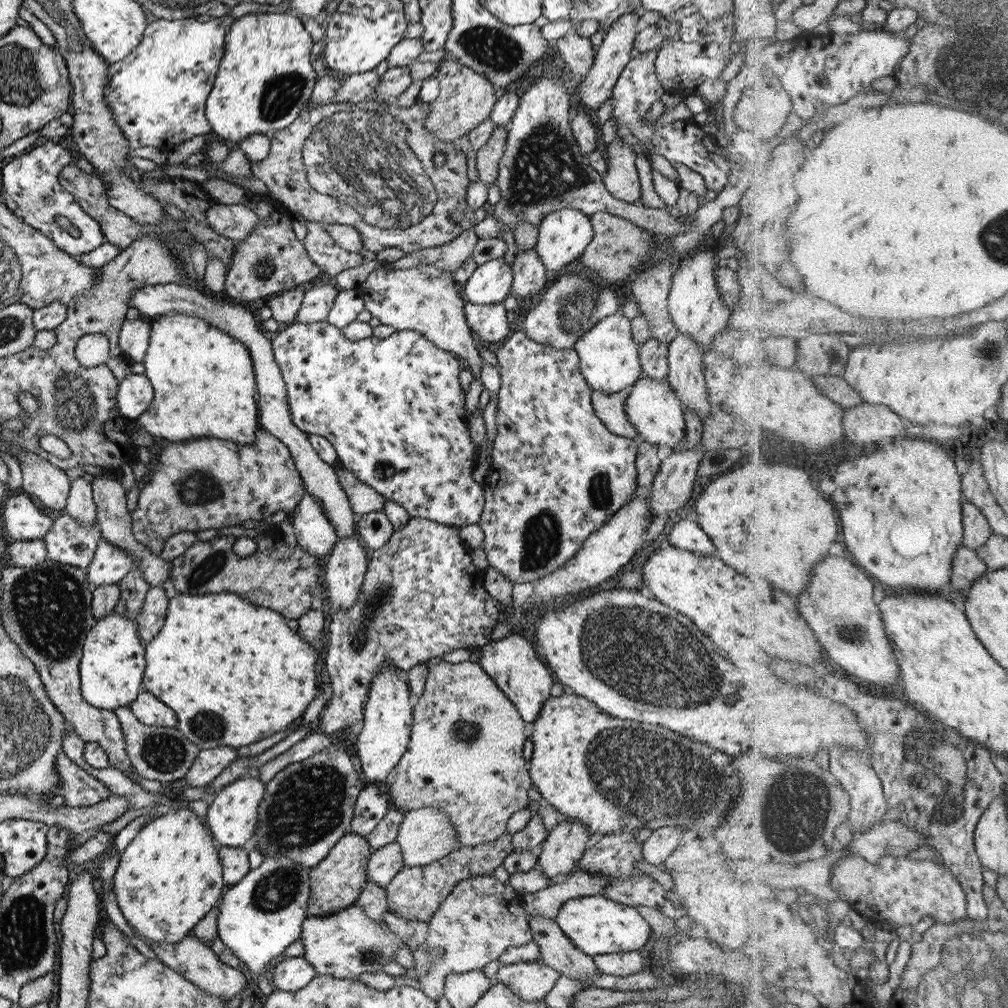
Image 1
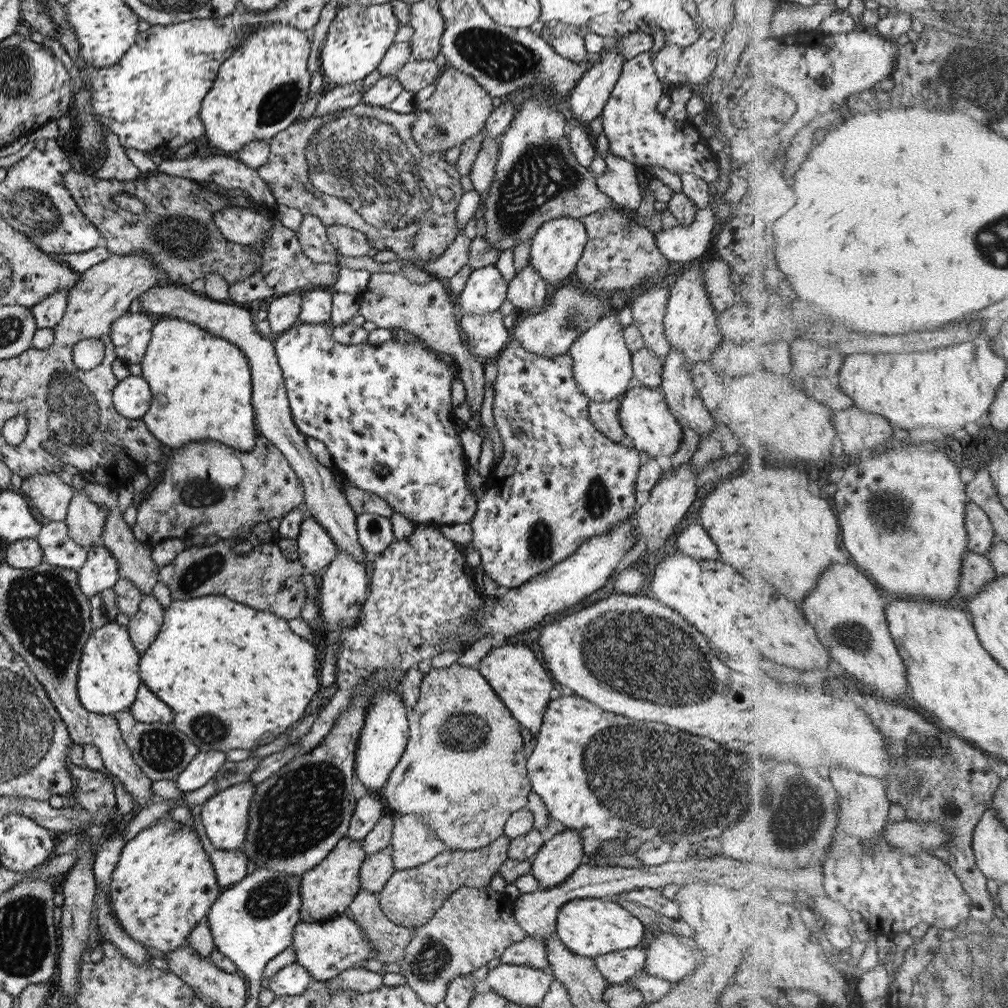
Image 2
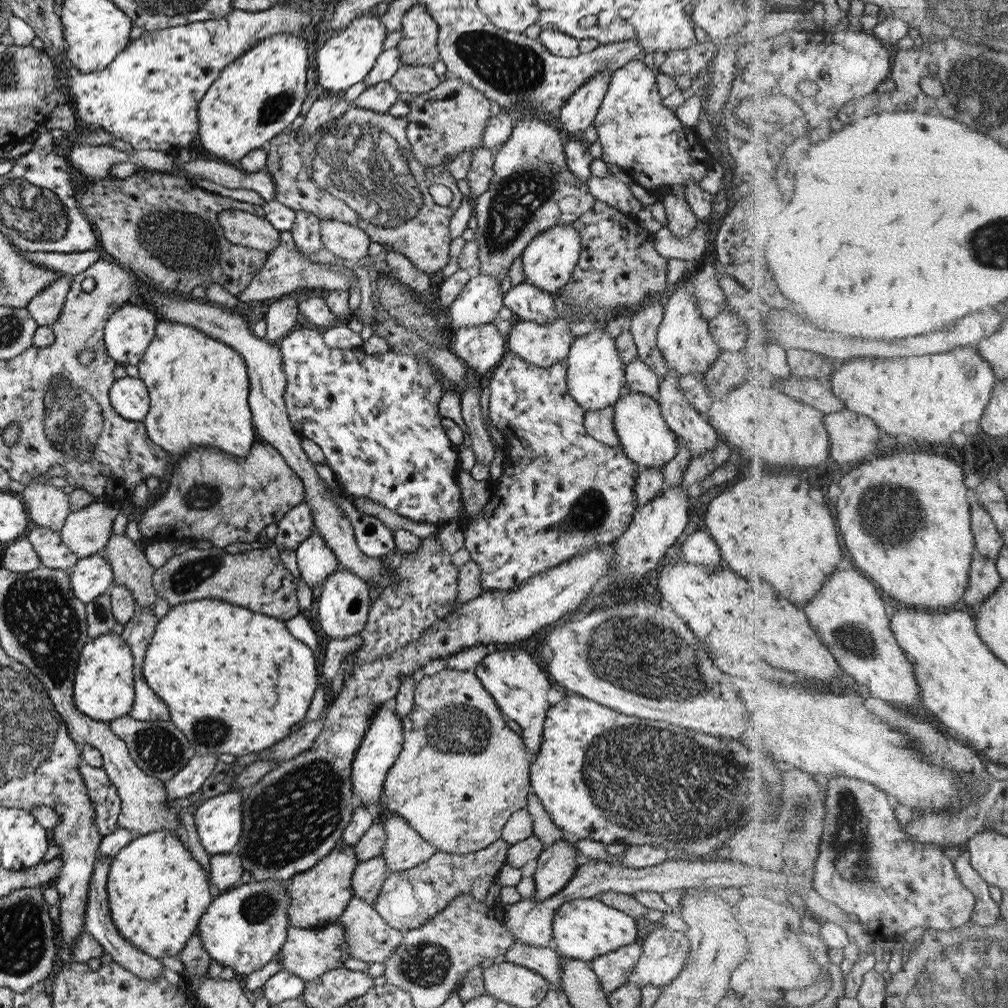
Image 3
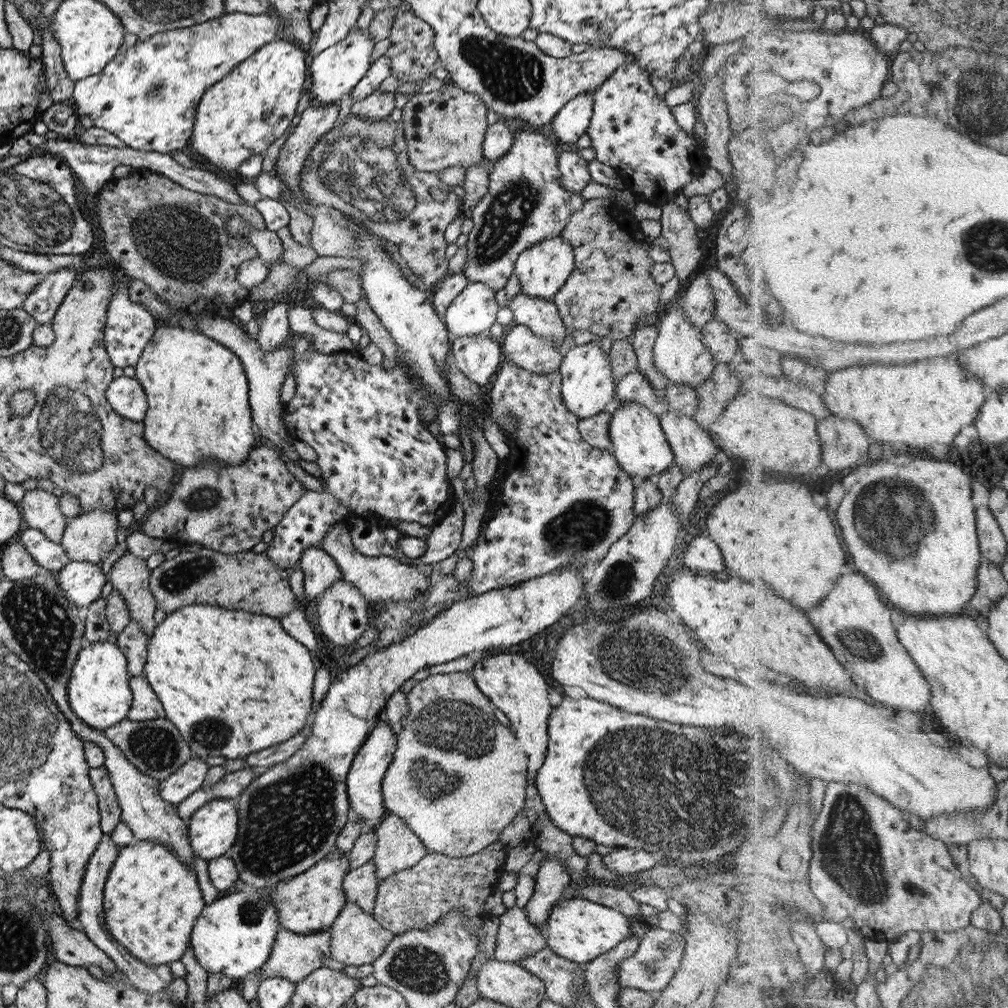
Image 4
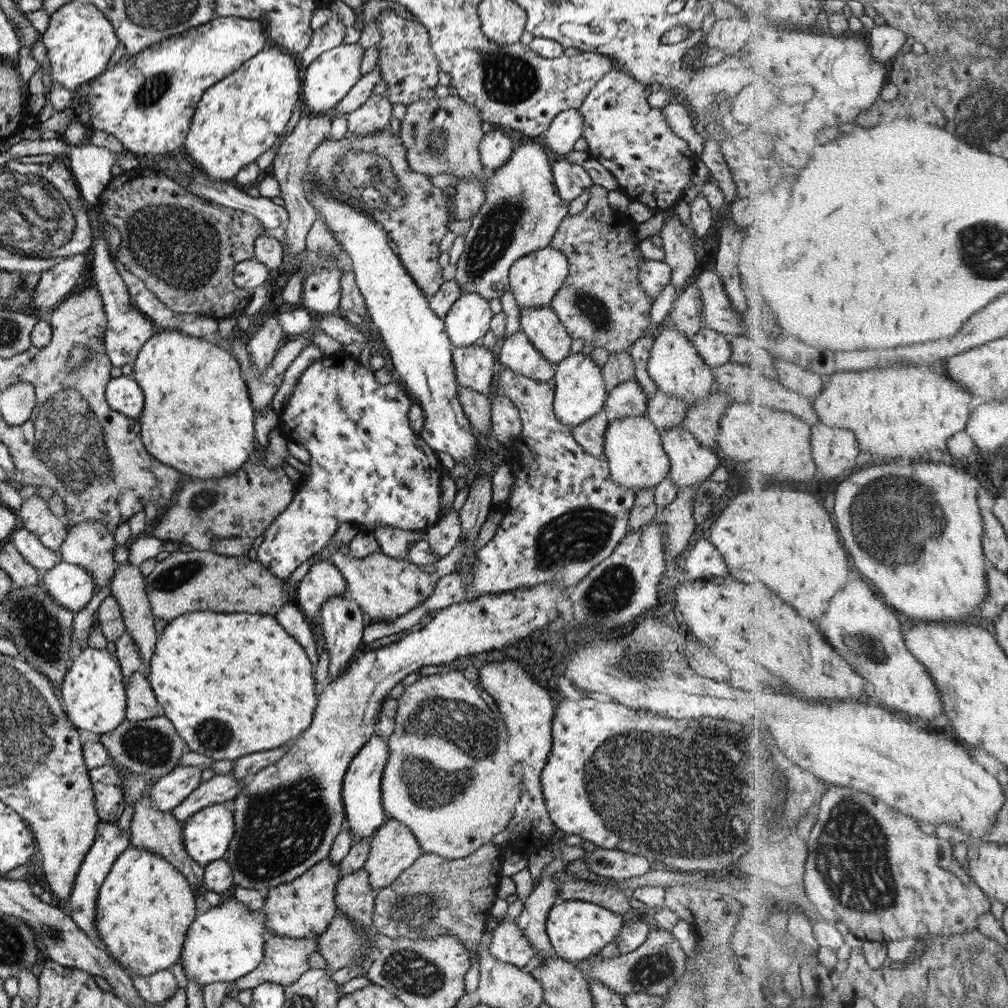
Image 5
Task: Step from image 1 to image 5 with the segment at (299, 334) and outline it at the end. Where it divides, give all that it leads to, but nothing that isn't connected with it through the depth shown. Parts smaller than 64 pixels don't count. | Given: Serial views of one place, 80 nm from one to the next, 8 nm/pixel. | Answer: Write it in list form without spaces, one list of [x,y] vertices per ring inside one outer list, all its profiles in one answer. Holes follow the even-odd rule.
[[[343,352],[321,357],[319,360],[307,365],[303,372],[295,381],[295,387],[292,394],[288,398],[288,402],[284,404],[282,412],[278,415],[278,425],[281,434],[288,442],[301,443],[309,453],[310,459],[308,462],[308,472],[303,473],[302,480],[305,480],[303,485],[296,485],[297,491],[293,495],[291,502],[280,512],[273,522],[263,531],[262,542],[258,546],[257,561],[265,566],[273,576],[277,579],[287,580],[299,566],[306,562],[309,558],[319,553],[323,546],[326,546],[331,539],[332,534],[337,530],[338,526],[343,523],[351,523],[357,525],[359,529],[365,532],[374,531],[376,528],[389,527],[398,528],[406,531],[421,531],[429,527],[435,526],[440,514],[440,479],[444,475],[443,469],[439,464],[439,459],[434,450],[422,439],[422,436],[416,434],[409,427],[407,419],[407,410],[412,404],[410,394],[403,388],[399,379],[392,377],[387,384],[379,384],[375,381],[372,372],[365,369],[361,363],[357,363],[349,355]]]

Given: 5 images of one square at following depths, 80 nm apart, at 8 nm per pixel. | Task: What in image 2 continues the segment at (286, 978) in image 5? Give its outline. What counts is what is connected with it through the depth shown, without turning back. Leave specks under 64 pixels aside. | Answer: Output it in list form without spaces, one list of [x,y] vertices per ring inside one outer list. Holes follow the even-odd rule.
[[[345,914],[332,919],[315,922],[301,922],[294,926],[292,944],[295,964],[303,967],[311,980],[325,981],[335,978],[347,968],[360,968],[361,962],[372,958],[372,946],[362,928]]]

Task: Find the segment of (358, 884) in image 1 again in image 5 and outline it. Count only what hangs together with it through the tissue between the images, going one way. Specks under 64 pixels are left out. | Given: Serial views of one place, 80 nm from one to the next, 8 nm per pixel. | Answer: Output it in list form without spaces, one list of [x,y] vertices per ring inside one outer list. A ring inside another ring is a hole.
[[[322,858],[301,876],[266,890],[264,925],[267,935],[281,935],[294,939],[317,938],[325,932],[330,920],[336,915],[334,901],[336,882],[340,879],[339,862]]]

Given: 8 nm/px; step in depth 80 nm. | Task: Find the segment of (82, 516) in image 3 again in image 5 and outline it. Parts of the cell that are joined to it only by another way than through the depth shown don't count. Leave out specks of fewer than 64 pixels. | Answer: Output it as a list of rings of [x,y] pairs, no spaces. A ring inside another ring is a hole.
[[[87,519],[68,528],[65,540],[63,540],[58,552],[61,562],[73,564],[73,566],[81,566],[81,568],[85,568],[91,574],[89,578],[93,578],[93,586],[95,586],[95,591],[93,592],[96,595],[96,592],[99,592],[102,587],[110,586],[111,580],[113,580],[113,572],[119,566],[113,561],[115,546],[113,532],[105,526],[103,521]]]

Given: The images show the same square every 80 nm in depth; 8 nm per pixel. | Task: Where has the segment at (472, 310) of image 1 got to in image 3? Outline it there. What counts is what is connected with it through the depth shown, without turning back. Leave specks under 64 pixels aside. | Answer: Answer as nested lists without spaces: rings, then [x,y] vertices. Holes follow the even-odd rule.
[[[495,322],[458,328],[448,341],[448,349],[480,380],[491,373],[506,353],[506,339],[497,331]]]

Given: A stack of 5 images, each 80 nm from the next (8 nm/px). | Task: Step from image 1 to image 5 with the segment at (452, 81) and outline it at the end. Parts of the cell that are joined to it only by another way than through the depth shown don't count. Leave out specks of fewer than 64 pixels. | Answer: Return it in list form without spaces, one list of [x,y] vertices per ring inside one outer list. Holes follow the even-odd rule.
[[[452,92],[445,98],[429,98],[407,104],[400,124],[399,142],[406,151],[406,161],[413,172],[432,177],[449,173],[460,180],[477,177],[484,190],[487,173],[483,170],[478,147],[483,132],[477,110],[471,104],[463,104]]]

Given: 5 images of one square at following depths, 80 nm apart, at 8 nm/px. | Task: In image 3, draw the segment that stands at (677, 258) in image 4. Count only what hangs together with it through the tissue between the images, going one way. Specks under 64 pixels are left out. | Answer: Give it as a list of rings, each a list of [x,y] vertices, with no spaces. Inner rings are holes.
[[[677,194],[665,195],[661,203],[665,211],[665,219],[667,219],[667,227],[672,235],[678,240],[685,238],[694,229],[697,219],[693,216],[693,212],[689,210],[689,206],[684,201],[684,197]]]

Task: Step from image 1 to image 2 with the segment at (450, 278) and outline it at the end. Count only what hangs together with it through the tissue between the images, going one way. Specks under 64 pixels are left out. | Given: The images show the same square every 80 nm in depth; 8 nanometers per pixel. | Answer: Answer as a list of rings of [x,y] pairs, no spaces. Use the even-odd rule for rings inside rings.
[[[374,272],[370,274],[367,286],[357,296],[358,314],[373,322],[377,328],[400,328],[420,339],[423,346],[439,354],[447,354],[455,360],[456,374],[465,387],[465,400],[471,405],[470,424],[479,432],[483,441],[481,423],[477,416],[483,396],[485,380],[483,379],[483,364],[473,354],[469,354],[467,345],[462,341],[460,326],[456,319],[455,300],[448,293],[446,281],[429,274],[426,282],[416,284],[409,282],[399,273]]]

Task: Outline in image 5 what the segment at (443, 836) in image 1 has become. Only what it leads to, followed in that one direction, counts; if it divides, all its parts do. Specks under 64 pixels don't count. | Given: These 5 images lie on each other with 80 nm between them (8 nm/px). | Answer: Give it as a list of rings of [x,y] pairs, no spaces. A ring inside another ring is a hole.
[[[388,819],[369,841],[368,855],[362,867],[367,871],[368,883],[374,892],[387,886],[423,853],[413,833],[397,821]]]

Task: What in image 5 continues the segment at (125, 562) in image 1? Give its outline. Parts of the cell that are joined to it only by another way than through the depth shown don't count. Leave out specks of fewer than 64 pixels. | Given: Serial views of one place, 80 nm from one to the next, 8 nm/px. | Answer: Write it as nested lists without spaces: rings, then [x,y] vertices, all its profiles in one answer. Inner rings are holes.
[[[61,562],[55,564],[53,569],[45,571],[42,580],[37,584],[45,588],[45,592],[55,599],[59,606],[75,614],[81,611],[95,594],[93,578],[89,577],[91,574],[85,568]]]

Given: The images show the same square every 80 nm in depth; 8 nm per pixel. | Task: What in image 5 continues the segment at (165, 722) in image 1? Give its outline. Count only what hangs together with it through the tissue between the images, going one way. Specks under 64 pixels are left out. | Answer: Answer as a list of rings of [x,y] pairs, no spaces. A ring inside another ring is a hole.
[[[134,672],[125,678],[125,718],[131,722],[147,720],[161,714],[158,704],[145,677]]]

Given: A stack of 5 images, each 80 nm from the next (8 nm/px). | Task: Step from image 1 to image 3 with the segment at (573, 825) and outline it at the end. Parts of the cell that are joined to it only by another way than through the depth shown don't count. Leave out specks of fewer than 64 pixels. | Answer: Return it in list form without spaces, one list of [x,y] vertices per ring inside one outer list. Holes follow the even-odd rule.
[[[571,837],[552,842],[538,854],[533,872],[534,896],[541,902],[559,892],[573,876],[580,858]]]

